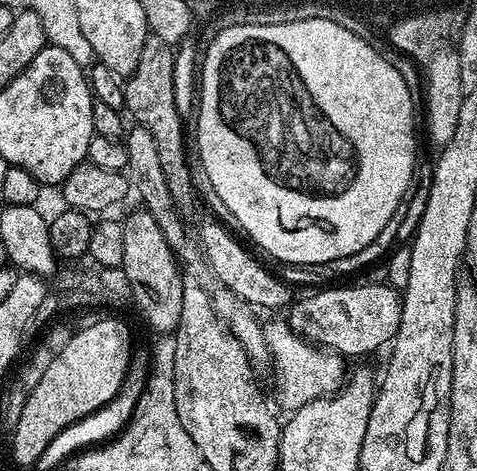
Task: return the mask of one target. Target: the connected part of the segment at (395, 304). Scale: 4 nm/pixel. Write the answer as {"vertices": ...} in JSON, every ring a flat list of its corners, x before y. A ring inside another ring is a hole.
{"vertices":[[381,284,346,285,343,289,322,289,319,293,304,298,303,301,295,300,288,309,290,326,293,327,295,333,305,337,307,341,341,353,346,359,362,357,365,353,374,353,381,345,386,347,393,342,396,331,400,327,402,314,402,299,399,290,391,289,389,284]]}

